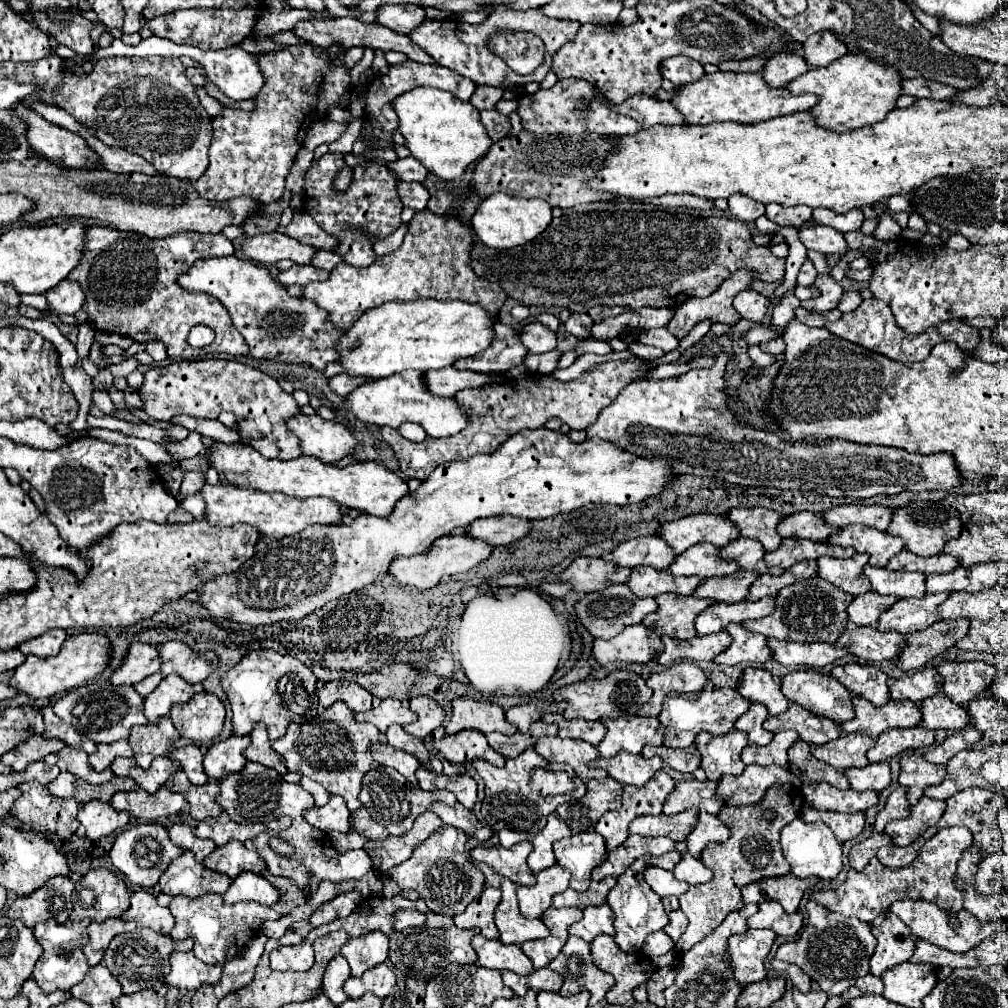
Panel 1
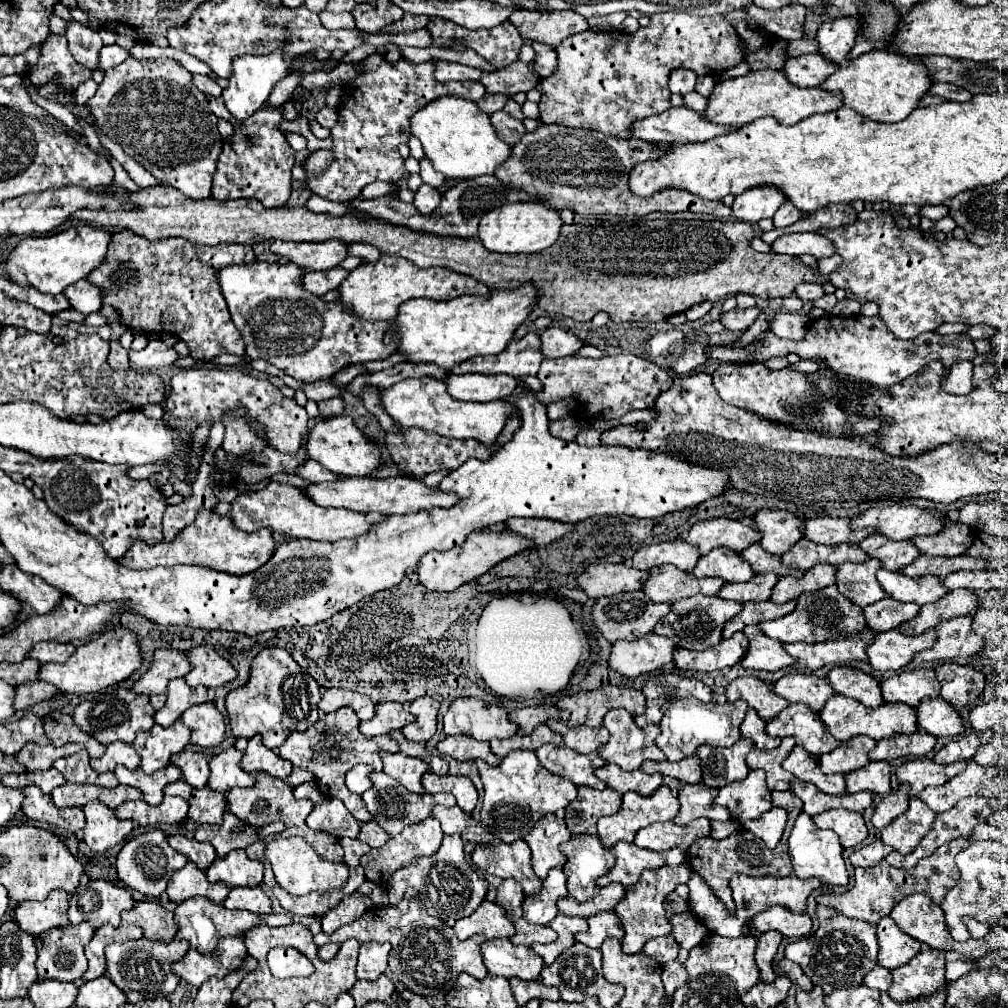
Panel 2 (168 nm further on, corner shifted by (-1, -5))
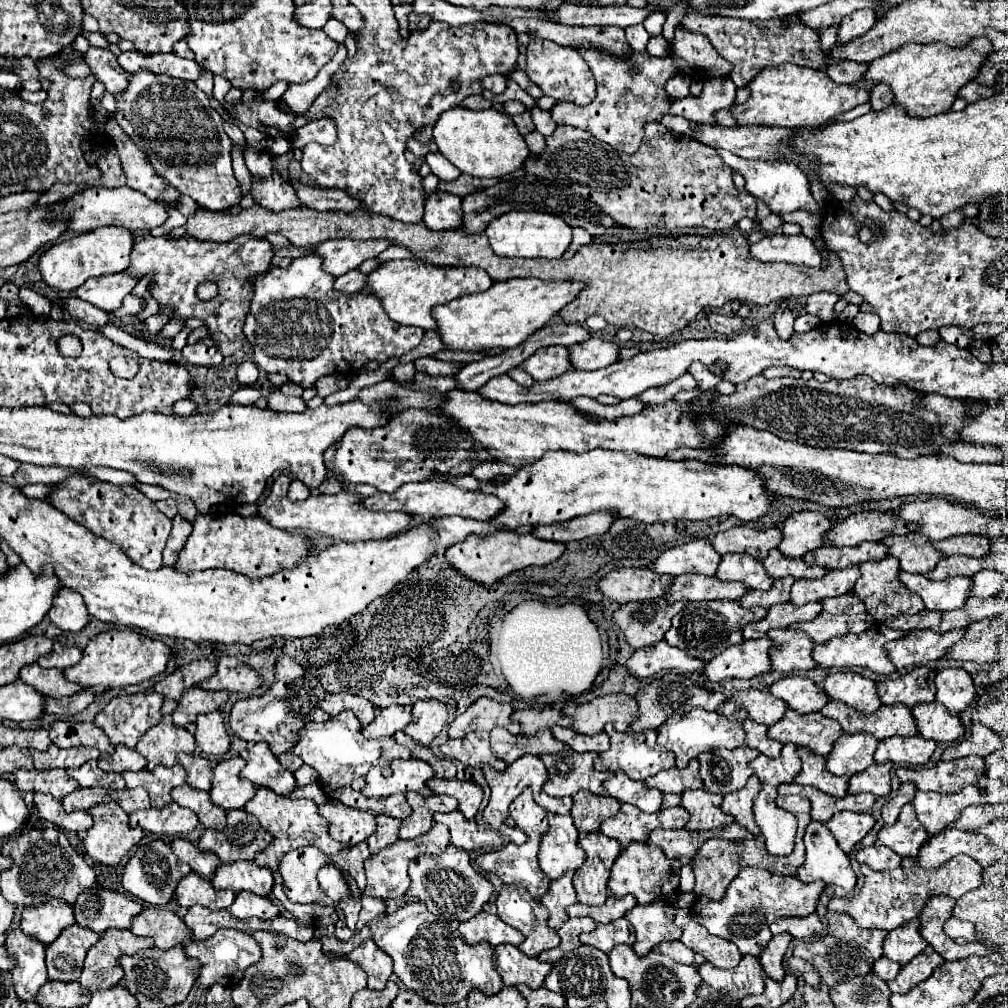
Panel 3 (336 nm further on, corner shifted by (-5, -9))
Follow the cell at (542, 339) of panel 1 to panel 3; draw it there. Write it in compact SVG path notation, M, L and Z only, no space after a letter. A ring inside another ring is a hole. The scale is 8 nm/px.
M589 338L577 346L569 346L573 368L577 370L599 370L619 360L619 344L605 338Z

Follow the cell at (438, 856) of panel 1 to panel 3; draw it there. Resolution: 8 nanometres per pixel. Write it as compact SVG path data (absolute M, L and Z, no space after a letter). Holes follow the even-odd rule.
M449 844L443 854L419 854L409 864L409 876L409 896L415 896L419 902L423 902L429 912L457 922L469 920L479 914L493 892L491 882L471 866L469 854L453 844Z

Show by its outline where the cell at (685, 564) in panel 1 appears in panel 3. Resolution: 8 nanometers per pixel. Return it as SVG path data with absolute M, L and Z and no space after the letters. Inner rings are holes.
M727 554L723 556L717 578L737 580L753 590L771 590L773 578L765 572L759 560L753 560L749 554Z

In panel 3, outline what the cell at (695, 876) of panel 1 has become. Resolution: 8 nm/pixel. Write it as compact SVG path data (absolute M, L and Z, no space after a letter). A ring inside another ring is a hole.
M745 868L735 876L719 902L699 896L691 906L691 916L701 926L705 926L709 934L733 942L741 954L759 958L767 946L767 926L783 916L803 918L813 914L823 888L825 882L805 884L797 876L781 876L761 868Z

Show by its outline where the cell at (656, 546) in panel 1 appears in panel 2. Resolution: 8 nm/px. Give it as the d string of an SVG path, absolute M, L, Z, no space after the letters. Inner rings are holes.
M669 540L669 542L659 542L659 544L645 544L641 546L631 562L637 570L649 570L653 566L661 566L661 564L673 564L675 568L689 572L693 570L695 562L699 560L697 548L689 546L683 540Z

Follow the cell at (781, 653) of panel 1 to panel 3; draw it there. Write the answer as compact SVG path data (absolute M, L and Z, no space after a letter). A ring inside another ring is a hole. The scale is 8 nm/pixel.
M885 626L885 632L881 632L879 628L869 628L861 634L845 634L845 636L837 636L825 644L815 646L813 650L813 658L821 668L851 668L851 666L861 666L861 668L869 668L877 674L893 674L895 666L887 656L885 644L891 640L899 640L905 638L907 632L903 630L893 630L889 626Z

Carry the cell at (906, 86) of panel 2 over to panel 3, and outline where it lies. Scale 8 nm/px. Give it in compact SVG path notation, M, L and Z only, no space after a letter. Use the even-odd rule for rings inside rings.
M985 36L973 38L965 48L949 48L943 42L931 44L907 44L869 64L865 78L869 82L885 82L895 94L895 104L901 104L911 116L933 116L949 112L959 88L977 78L979 68L995 52L995 46Z

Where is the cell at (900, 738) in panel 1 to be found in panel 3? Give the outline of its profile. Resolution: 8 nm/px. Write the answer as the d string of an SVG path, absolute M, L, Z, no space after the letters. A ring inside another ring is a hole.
M891 736L879 742L875 750L875 762L893 762L893 764L907 764L907 766L923 766L935 752L937 742L927 740L923 736Z

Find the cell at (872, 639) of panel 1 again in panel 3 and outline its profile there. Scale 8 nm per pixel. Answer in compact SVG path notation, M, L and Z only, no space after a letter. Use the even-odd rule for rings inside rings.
M965 628L951 632L935 632L935 630L917 630L909 632L905 638L889 642L887 652L895 662L899 672L907 672L919 664L927 664L945 656L945 652L955 646L965 634Z

